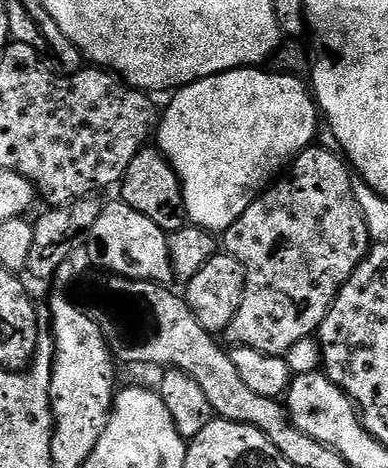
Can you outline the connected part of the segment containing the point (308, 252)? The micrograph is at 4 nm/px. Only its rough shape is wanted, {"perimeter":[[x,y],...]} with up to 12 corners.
{"perimeter":[[293,160],[224,250],[234,344],[284,356],[371,246],[348,162]]}

